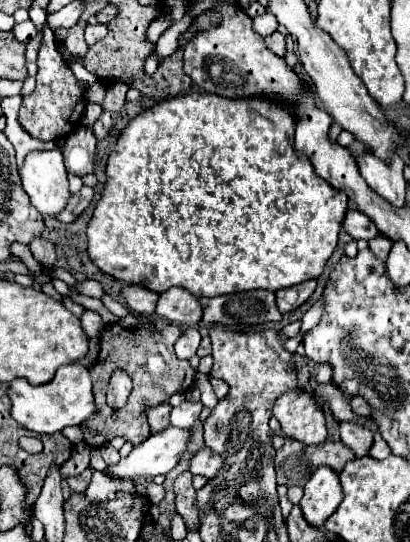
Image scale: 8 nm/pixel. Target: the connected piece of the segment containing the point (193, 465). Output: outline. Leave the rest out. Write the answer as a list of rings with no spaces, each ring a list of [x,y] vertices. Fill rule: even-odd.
[[[207,447],[199,450],[188,465],[188,471],[192,475],[202,475],[206,479],[214,477],[220,469],[222,469],[222,457],[216,455]]]

